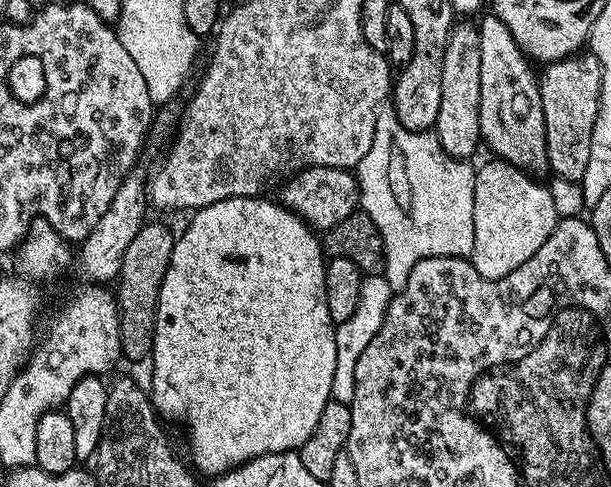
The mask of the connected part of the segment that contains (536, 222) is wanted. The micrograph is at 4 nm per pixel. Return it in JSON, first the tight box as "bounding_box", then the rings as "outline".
{"bounding_box":[473,158,560,279],"outline":[[[499,158],[478,166],[474,186],[473,267],[485,279],[500,279],[530,259],[560,218],[551,192]]]}

